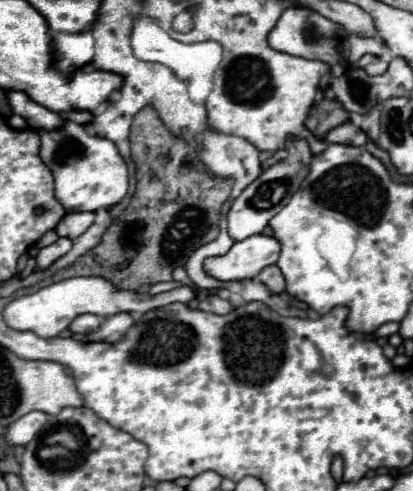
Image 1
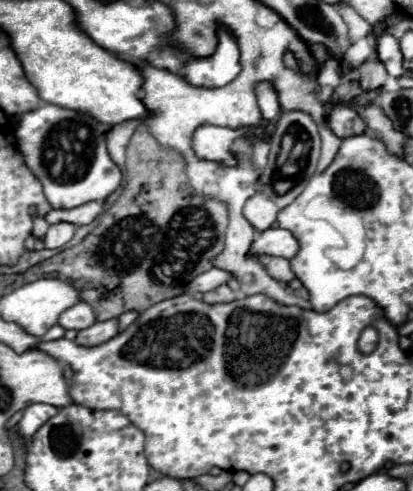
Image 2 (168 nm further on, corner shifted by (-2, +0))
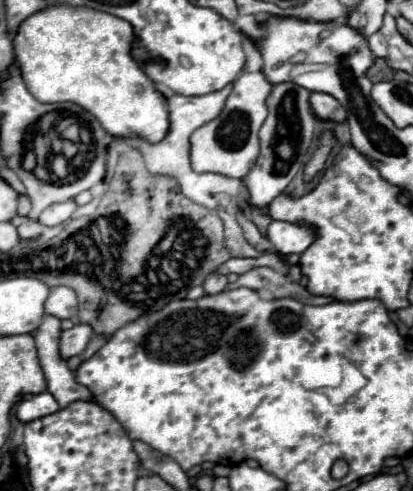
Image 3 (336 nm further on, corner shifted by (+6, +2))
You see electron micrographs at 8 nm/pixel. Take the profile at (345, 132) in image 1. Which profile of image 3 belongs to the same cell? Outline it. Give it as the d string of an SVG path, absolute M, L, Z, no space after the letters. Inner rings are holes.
M310 93L310 105L314 115L322 121L330 121L330 123L346 121L344 107L328 93Z

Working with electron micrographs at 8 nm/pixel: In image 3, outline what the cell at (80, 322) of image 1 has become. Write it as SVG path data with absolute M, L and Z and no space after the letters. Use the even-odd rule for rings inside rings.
M52 287L44 309L56 319L76 319L78 297L70 287Z

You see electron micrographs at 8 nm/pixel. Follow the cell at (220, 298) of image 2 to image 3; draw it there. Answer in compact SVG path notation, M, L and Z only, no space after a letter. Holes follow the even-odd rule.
M212 273L212 275L208 275L208 279L204 281L202 287L204 287L204 293L206 293L206 295L216 295L216 293L224 291L226 285L228 285L228 281L226 281L224 275L216 275L216 273Z

